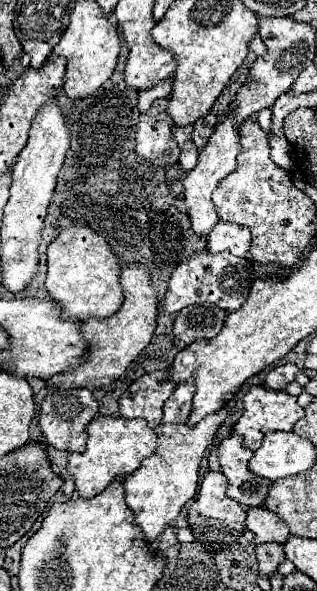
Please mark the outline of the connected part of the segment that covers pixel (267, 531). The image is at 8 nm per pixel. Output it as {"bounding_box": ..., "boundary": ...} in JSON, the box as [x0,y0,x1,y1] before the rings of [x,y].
{"bounding_box":[246,507,290,545],"boundary":[[[266,507],[248,509],[246,527],[254,533],[254,545],[262,545],[262,543],[278,543],[278,545],[284,545],[284,539],[290,537],[290,531],[284,525],[284,521],[278,519]]]}

